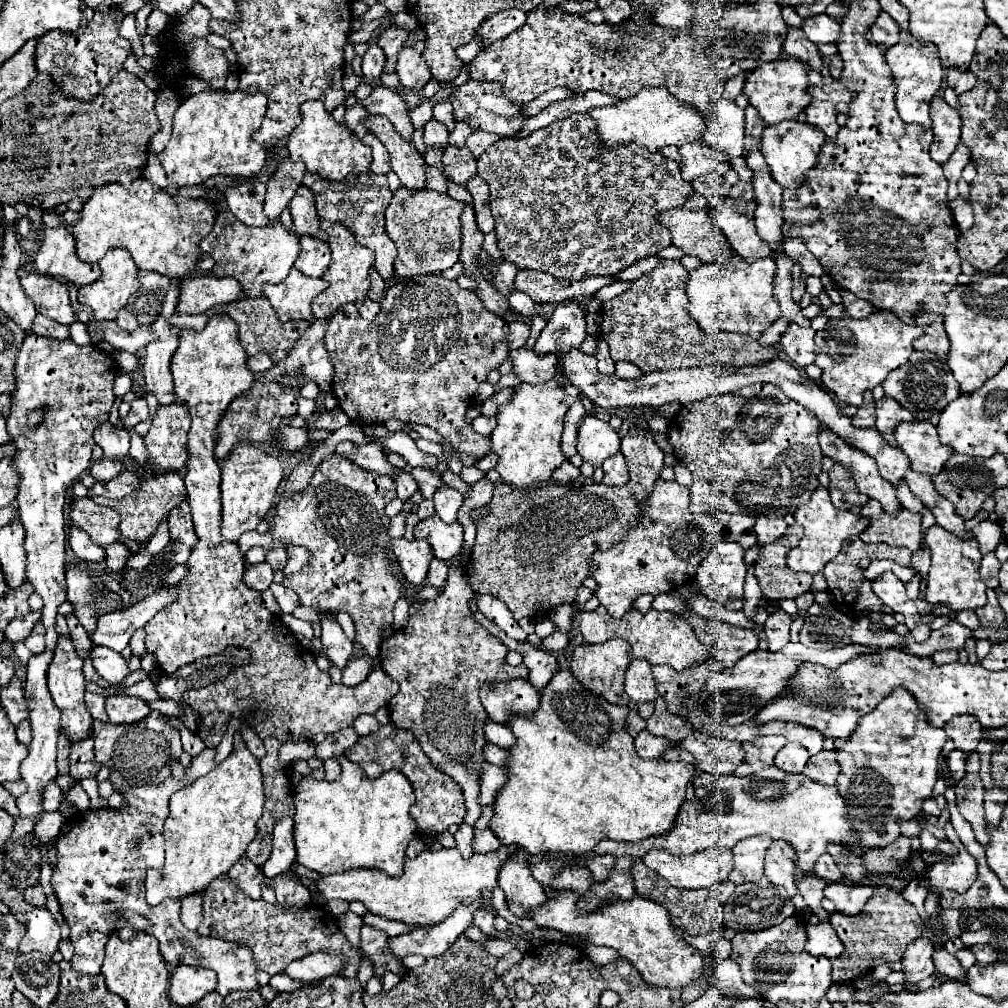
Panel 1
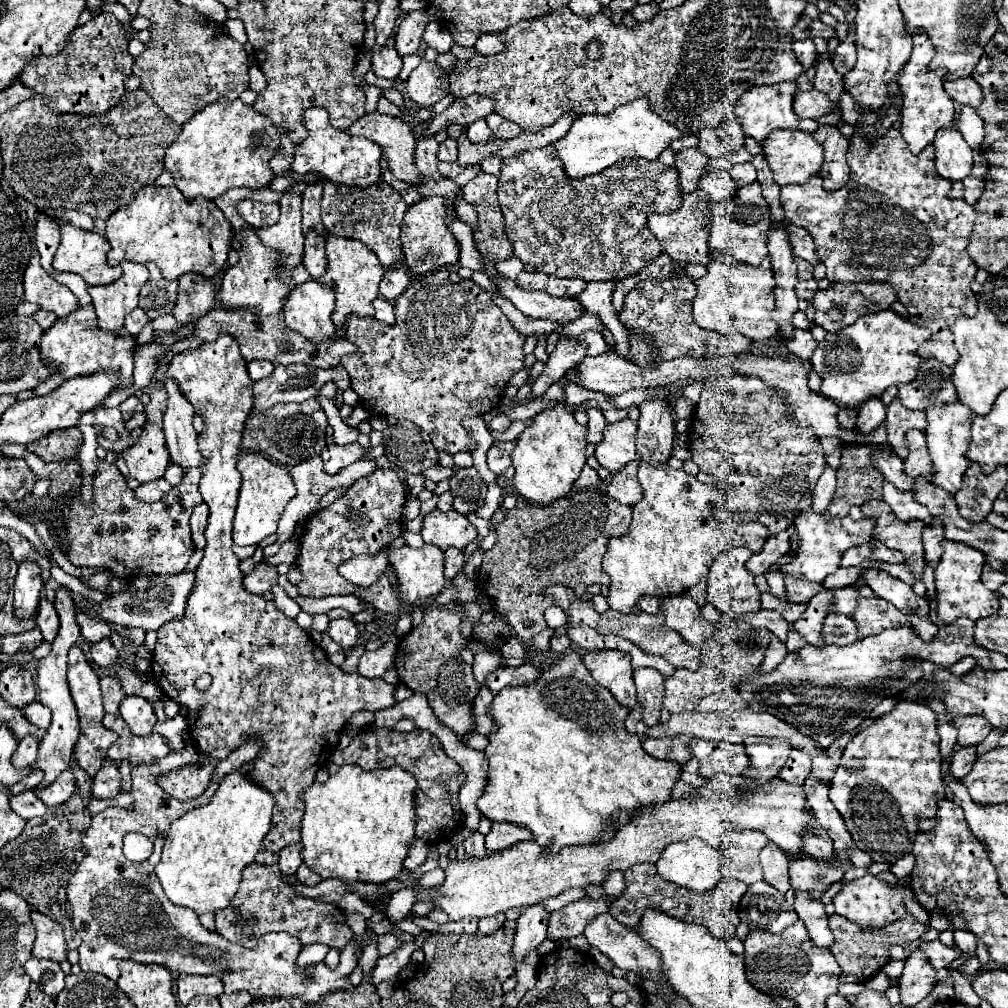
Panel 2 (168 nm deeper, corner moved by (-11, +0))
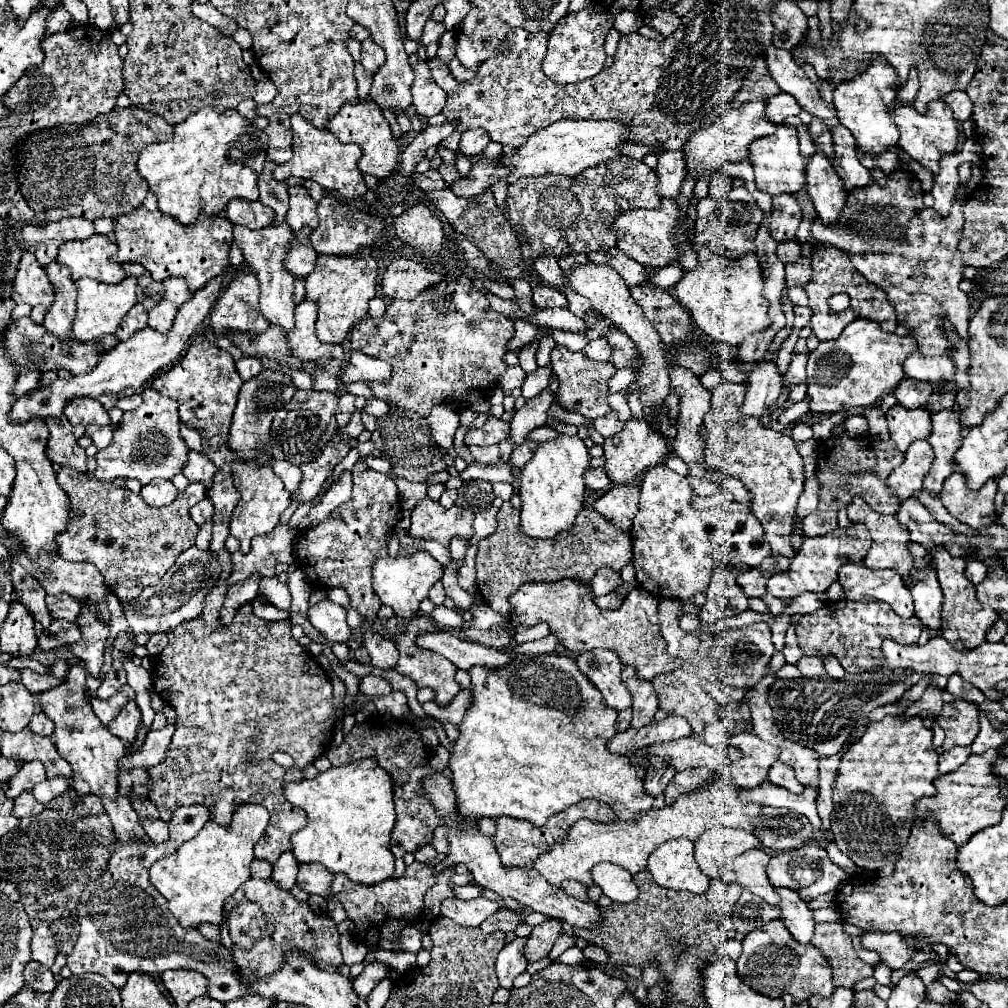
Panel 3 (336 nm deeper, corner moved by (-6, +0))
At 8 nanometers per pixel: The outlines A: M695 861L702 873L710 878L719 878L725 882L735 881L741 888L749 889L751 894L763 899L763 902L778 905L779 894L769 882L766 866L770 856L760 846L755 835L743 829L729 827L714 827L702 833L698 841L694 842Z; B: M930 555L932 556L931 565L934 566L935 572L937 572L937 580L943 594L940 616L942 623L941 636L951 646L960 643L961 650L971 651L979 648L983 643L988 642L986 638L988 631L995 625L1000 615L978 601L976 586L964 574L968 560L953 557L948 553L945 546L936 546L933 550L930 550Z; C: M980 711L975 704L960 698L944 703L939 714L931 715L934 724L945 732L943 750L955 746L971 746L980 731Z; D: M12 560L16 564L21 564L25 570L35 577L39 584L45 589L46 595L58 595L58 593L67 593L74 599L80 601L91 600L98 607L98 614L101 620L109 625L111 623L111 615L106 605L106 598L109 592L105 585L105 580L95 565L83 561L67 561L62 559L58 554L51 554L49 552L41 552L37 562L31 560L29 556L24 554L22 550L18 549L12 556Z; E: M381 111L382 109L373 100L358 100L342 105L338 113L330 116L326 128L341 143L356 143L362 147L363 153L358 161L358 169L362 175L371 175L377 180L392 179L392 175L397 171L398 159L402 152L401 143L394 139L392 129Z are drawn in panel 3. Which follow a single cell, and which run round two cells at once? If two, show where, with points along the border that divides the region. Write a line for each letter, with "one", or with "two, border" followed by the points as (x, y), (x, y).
A: two, border (760, 847), (749, 848), (732, 861), (731, 871), (734, 880)
B: one
C: one
D: one
E: one

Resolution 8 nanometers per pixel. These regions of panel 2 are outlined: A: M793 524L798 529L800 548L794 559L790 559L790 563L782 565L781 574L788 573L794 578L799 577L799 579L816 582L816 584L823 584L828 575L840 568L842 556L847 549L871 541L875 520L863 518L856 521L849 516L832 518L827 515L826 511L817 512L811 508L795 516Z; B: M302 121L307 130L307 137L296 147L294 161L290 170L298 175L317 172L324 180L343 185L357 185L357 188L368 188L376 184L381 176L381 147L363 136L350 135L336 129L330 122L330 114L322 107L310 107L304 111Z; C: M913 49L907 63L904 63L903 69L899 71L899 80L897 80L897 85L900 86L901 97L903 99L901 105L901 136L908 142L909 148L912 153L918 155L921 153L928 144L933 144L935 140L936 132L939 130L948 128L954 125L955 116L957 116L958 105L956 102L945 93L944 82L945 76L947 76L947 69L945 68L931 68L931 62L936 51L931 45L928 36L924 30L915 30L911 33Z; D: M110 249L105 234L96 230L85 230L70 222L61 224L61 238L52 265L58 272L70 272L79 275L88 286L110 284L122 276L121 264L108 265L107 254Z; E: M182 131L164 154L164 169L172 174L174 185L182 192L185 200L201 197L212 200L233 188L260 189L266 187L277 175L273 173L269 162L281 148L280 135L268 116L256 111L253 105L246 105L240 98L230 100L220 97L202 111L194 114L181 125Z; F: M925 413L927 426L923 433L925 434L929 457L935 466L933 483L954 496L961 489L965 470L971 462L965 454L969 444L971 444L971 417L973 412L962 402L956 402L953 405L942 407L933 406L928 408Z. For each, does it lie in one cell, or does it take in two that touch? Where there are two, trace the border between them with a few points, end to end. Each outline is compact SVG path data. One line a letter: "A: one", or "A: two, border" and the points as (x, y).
A: one
B: one
C: one
D: one
E: one
F: one

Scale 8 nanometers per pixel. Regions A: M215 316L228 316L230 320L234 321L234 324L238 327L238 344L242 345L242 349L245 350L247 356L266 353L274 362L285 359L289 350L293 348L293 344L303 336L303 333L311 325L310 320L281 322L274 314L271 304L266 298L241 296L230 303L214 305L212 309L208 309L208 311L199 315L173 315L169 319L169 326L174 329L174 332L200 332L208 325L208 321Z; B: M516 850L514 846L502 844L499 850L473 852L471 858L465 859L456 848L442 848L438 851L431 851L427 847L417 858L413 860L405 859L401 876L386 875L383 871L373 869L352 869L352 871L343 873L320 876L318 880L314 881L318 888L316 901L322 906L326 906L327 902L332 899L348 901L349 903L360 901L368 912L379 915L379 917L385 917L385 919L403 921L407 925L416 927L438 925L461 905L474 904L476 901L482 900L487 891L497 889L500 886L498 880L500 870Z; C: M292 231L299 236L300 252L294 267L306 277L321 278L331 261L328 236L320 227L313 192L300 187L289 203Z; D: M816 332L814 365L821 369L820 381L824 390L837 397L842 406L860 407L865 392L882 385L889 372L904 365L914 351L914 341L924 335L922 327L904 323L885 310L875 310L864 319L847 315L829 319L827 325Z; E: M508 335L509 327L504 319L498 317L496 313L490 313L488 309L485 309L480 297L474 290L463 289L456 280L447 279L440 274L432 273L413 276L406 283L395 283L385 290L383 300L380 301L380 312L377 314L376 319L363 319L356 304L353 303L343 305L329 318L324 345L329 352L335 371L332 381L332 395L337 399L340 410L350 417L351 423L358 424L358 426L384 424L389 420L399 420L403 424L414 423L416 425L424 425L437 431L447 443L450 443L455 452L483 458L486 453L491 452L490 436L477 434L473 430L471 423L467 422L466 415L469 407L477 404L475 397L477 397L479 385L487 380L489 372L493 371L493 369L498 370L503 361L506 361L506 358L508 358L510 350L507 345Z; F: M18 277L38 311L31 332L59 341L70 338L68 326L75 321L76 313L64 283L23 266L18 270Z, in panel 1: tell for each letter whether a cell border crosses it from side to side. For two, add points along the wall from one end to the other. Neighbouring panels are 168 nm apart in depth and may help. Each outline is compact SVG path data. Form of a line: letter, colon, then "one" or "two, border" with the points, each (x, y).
A: one
B: one
C: two, border (299, 236), (301, 234), (308, 234), (327, 242)
D: one
E: one
F: two, border (38, 313), (44, 314), (67, 326)

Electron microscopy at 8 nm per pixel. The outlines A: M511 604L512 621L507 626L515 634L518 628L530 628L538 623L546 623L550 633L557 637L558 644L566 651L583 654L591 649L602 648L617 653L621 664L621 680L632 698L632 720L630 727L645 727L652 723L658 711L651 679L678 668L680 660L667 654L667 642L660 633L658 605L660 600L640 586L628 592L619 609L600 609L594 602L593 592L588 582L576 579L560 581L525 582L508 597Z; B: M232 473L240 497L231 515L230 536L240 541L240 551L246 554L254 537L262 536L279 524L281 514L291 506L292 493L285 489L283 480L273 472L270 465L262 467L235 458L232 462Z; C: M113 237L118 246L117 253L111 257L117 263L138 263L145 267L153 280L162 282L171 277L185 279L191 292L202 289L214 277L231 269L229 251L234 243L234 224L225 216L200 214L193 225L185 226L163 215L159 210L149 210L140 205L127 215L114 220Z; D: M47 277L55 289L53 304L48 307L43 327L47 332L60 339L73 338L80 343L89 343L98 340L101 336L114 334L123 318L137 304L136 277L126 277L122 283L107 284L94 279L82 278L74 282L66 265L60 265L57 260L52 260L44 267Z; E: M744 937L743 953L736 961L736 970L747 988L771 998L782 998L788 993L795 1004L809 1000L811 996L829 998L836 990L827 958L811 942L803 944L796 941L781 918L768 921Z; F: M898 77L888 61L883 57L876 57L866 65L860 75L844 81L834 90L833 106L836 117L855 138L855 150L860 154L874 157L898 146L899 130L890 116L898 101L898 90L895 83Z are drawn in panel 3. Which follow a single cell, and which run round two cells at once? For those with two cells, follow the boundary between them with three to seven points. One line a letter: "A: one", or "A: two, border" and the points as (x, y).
A: two, border (624, 666), (629, 665), (637, 676), (650, 681)
B: one
C: one
D: two, border (76, 282), (77, 295), (70, 331), (72, 337)
E: one
F: one

